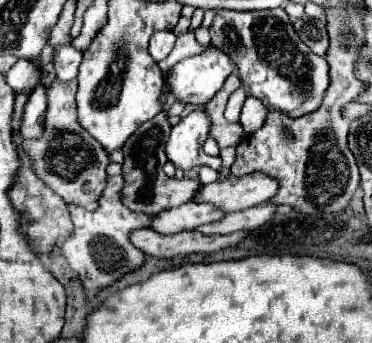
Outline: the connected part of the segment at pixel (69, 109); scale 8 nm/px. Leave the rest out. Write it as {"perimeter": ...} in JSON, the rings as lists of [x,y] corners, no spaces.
{"perimeter":[[[55,80],[49,90],[49,104],[45,114],[45,132],[43,138],[35,142],[23,140],[23,148],[33,158],[33,168],[37,176],[67,204],[83,206],[85,210],[95,210],[99,206],[99,198],[107,186],[107,164],[109,158],[103,148],[81,130],[77,124],[77,104],[75,104],[77,80],[61,82]]]}

